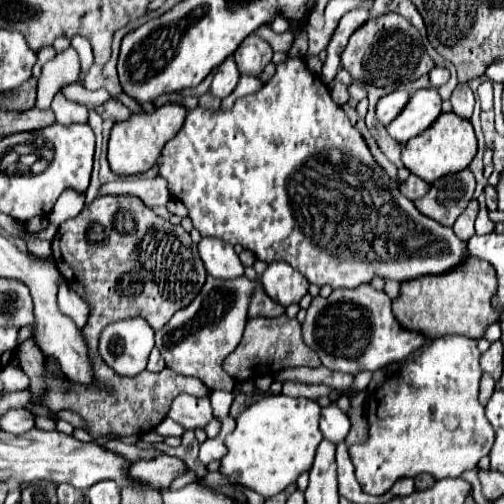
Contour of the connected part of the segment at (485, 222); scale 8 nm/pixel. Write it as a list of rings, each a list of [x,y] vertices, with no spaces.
[[[484,192],[481,193],[477,200],[480,209],[478,218],[476,218],[476,234],[490,234],[490,232],[494,232],[494,222],[488,218]]]

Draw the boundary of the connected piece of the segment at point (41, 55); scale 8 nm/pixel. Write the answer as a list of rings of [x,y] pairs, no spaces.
[[[52,46],[42,47],[38,52],[36,52],[36,56],[38,56],[38,60],[36,60],[36,64],[34,64],[34,78],[40,74],[40,70],[42,70],[42,66],[50,60],[50,58],[54,58],[56,56],[56,52],[54,52],[54,48]]]

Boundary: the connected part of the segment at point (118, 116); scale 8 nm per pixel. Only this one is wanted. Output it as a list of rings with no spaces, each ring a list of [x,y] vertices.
[[[108,100],[108,102],[100,104],[100,106],[96,106],[94,110],[100,114],[100,118],[112,120],[112,122],[122,122],[122,120],[130,118],[130,114],[132,114],[124,104],[120,104],[116,100]]]

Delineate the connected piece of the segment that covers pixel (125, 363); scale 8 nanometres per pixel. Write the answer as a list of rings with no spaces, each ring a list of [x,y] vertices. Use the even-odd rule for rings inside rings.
[[[130,318],[108,324],[98,342],[100,358],[118,374],[118,376],[136,376],[146,368],[150,350],[154,348],[154,330],[142,318]]]

